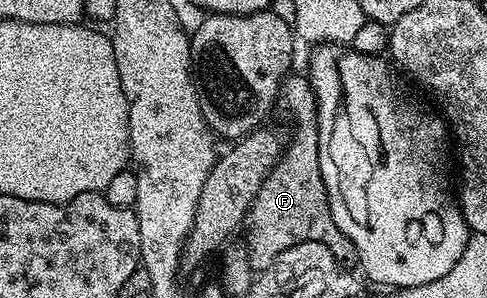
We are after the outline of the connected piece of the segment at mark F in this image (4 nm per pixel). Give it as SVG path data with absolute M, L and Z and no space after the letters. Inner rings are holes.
M290 73L281 80L279 107L293 118L293 136L290 139L288 136L280 161L271 168L265 184L259 189L257 200L249 206L247 222L243 227L243 243L249 253L249 264L254 269L269 267L279 253L303 241L319 241L327 245L327 249L331 249L337 262L342 265L356 264L355 245L347 241L339 225L335 225L335 217L331 217L327 189L319 169L317 98L304 74Z

